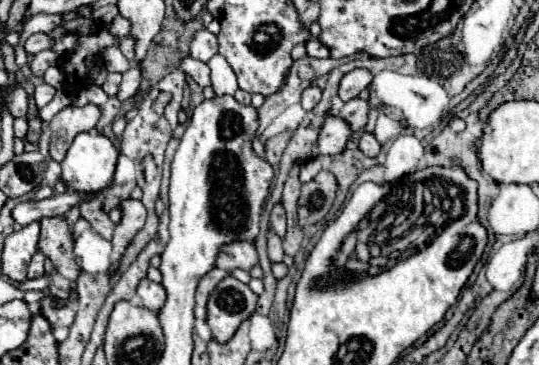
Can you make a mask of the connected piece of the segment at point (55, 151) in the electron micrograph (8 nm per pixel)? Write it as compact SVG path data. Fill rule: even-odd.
M85 104L85 106L67 106L63 108L51 122L51 146L49 154L53 160L61 162L65 158L67 148L71 146L73 138L81 132L89 132L95 128L97 120L101 116L101 110L95 104Z

